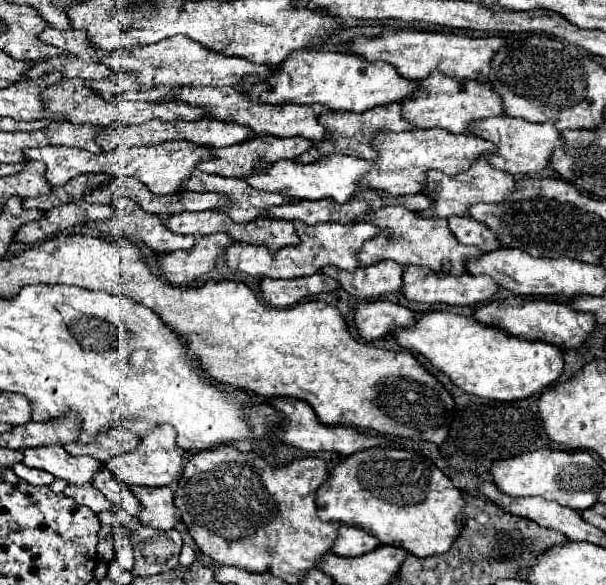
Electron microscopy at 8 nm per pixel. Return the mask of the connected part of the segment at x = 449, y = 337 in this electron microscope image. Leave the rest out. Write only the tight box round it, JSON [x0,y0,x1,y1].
[393,311,565,401]

